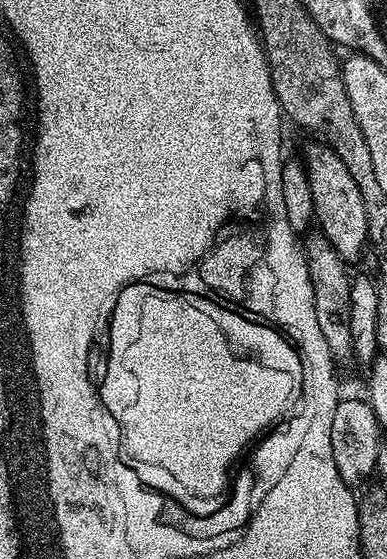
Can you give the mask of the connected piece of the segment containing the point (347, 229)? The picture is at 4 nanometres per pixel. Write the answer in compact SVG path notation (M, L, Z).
M315 144L304 154L301 161L306 167L309 180L309 190L312 193L312 208L314 210L314 221L317 223L318 233L327 238L333 248L344 262L354 263L354 258L363 254L363 245L368 245L367 221L365 220L365 200L361 200L361 192L357 189L357 183L345 168L337 152L330 150L326 144Z

